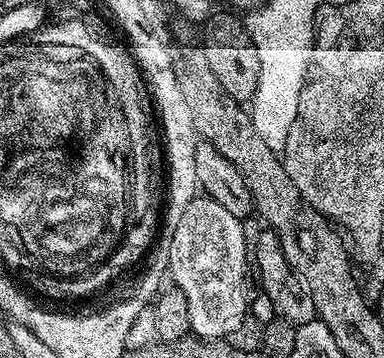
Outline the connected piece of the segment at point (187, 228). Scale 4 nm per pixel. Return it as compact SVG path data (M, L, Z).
M196 197L185 205L185 213L181 213L181 221L177 221L177 229L173 229L173 237L165 246L169 249L169 279L175 289L185 293L189 307L190 334L204 341L226 340L229 329L240 323L249 311L242 297L243 279L249 274L249 243L243 232L243 219L229 213L225 205L217 205L217 201Z

